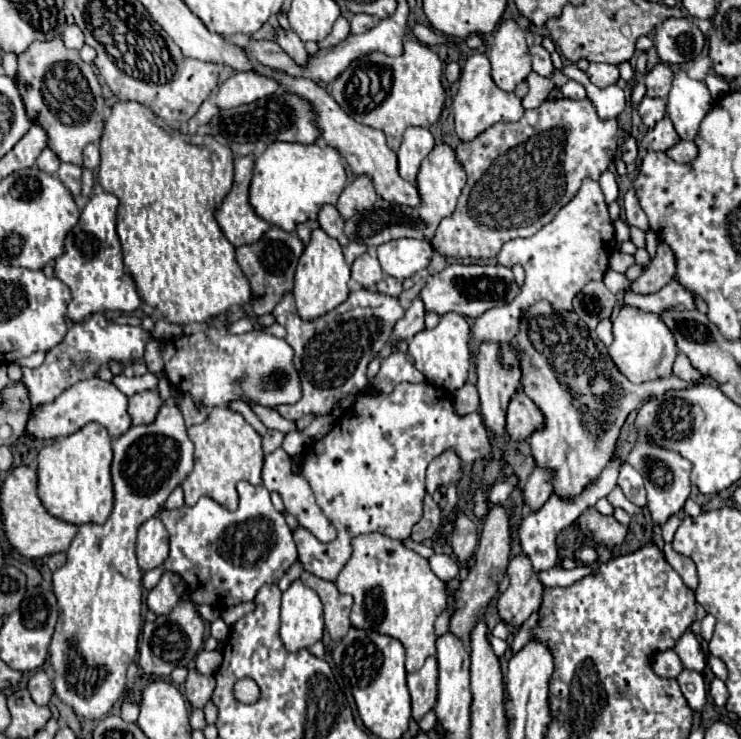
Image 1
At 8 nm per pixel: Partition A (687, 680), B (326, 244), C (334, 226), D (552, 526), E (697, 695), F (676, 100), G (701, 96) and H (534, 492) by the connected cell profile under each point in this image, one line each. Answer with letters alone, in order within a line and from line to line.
A E
B
C
D
F G
H

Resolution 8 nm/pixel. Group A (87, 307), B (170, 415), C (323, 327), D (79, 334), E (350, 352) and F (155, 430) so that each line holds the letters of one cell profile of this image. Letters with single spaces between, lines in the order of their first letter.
A
B F
C E
D

